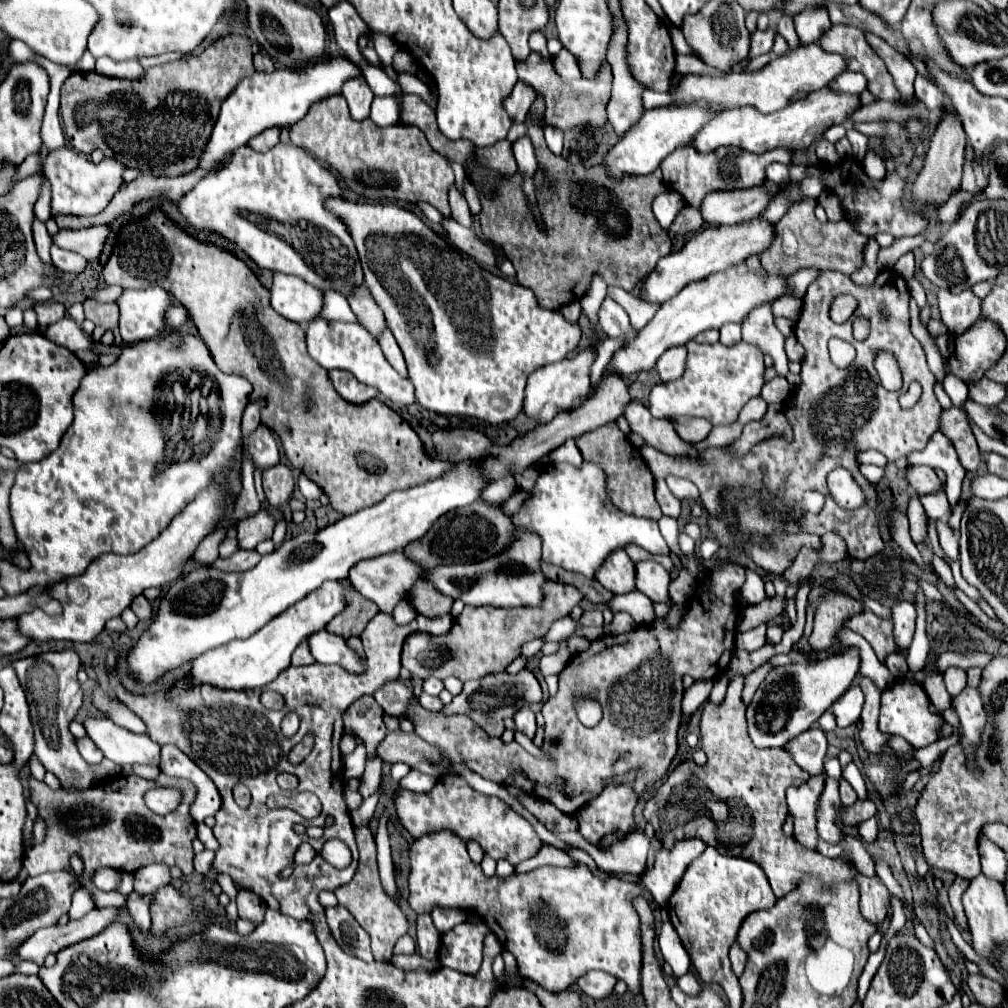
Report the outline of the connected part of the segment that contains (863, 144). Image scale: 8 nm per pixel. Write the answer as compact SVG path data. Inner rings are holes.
M847 128L847 140L851 142L851 148L853 148L853 158L857 158L857 162L863 160L865 152L867 152L867 146L869 146L869 138L861 132L857 132L855 128Z

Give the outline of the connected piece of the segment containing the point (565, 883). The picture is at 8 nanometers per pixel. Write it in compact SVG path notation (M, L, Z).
M439 830L417 838L409 848L409 860L409 906L415 910L415 914L429 914L433 912L433 906L475 912L499 938L503 948L507 948L515 956L519 974L523 978L533 980L545 990L557 994L567 990L587 970L603 970L607 974L613 974L615 978L625 980L629 992L639 990L643 948L639 938L640 919L631 904L637 894L643 894L639 886L615 876L601 880L583 862L575 862L575 866L567 868L541 866L531 872L513 872L507 878L487 878L481 864L469 858L465 840L457 838L457 834L453 834L451 830Z

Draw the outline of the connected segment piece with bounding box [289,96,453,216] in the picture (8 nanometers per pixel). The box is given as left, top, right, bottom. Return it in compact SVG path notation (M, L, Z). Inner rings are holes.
M331 96L315 102L301 122L295 122L289 130L291 142L305 148L317 160L327 162L337 170L349 190L355 190L367 198L405 198L405 202L425 200L435 206L443 216L449 214L447 192L453 184L453 168L435 152L425 134L417 126L375 126L371 118L357 122L349 116L343 96Z

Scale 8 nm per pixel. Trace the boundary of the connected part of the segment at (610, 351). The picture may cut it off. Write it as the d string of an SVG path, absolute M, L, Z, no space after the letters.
M606 338L597 348L597 355L591 367L590 381L595 384L600 379L615 351L623 346L623 340Z

